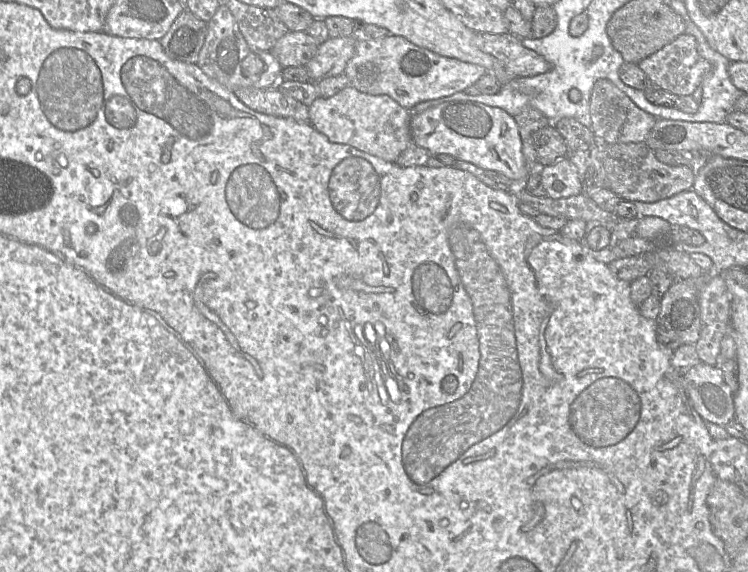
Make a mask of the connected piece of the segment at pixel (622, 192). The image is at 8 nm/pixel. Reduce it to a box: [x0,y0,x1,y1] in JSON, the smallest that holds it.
[599,142,694,203]

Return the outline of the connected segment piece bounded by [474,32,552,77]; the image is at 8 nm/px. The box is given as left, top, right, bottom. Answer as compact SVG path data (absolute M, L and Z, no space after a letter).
M476 32L474 44L498 59L516 77L532 77L552 68L543 56L525 48L521 39L511 33Z

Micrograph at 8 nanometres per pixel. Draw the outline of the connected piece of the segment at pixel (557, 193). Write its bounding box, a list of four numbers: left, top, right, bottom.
[538,157,582,199]

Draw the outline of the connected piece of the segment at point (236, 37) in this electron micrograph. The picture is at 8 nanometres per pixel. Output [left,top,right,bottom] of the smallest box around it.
[196,4,283,91]

